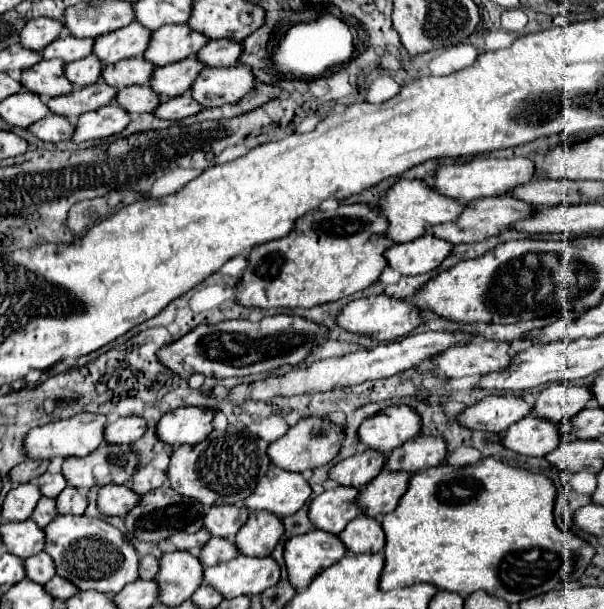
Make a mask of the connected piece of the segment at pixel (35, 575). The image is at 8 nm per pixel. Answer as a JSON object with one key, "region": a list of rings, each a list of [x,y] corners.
{"region":[[[38,552],[36,556],[26,558],[24,572],[26,572],[26,578],[36,582],[36,584],[46,584],[56,574],[52,558],[46,556],[46,552]]]}

